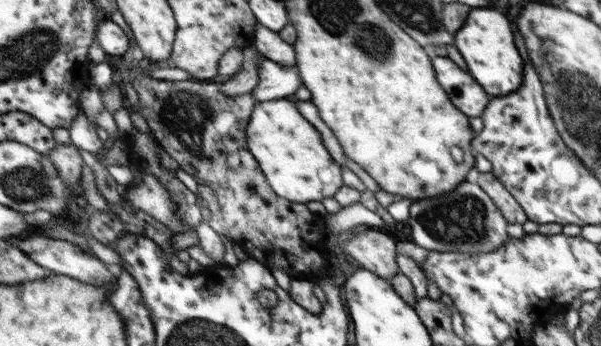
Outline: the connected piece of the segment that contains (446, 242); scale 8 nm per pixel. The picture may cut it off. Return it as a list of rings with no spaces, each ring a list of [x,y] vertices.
[[[467,181],[449,193],[441,194],[441,197],[414,200],[407,222],[415,244],[438,252],[485,253],[497,249],[509,239],[506,231],[508,221],[501,210],[479,184]]]

